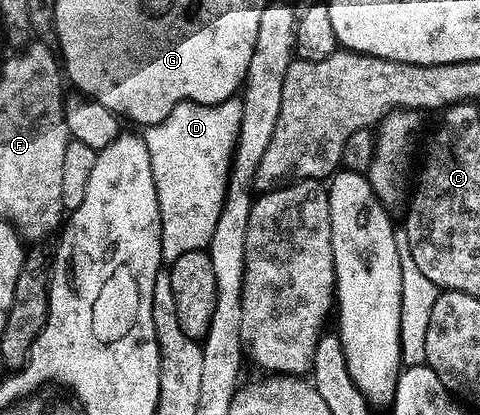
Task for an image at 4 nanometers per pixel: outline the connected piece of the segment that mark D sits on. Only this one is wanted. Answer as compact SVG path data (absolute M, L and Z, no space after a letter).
M236 97L221 103L180 103L162 122L151 124L143 132L158 193L162 221L162 260L165 264L170 265L182 257L182 253L205 250L212 239L214 225L218 225L218 213L228 191L230 172L233 170L232 154L238 151L236 142L242 125L242 107L243 102Z

